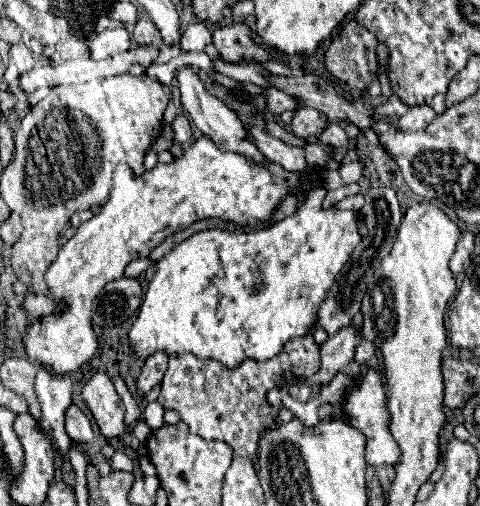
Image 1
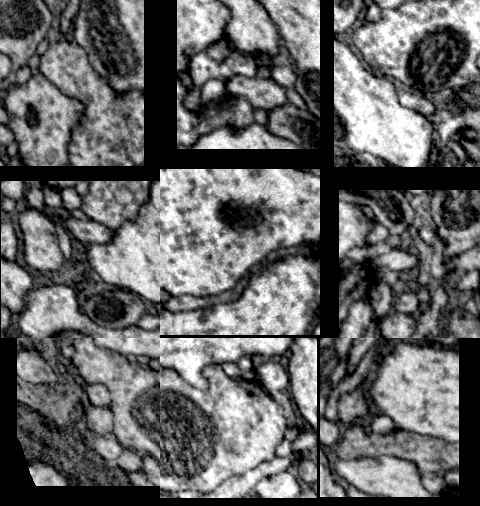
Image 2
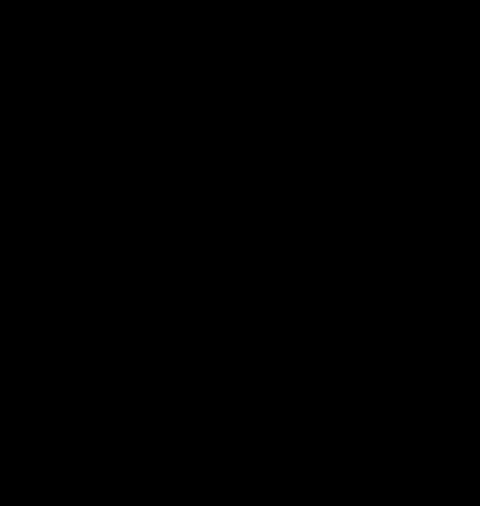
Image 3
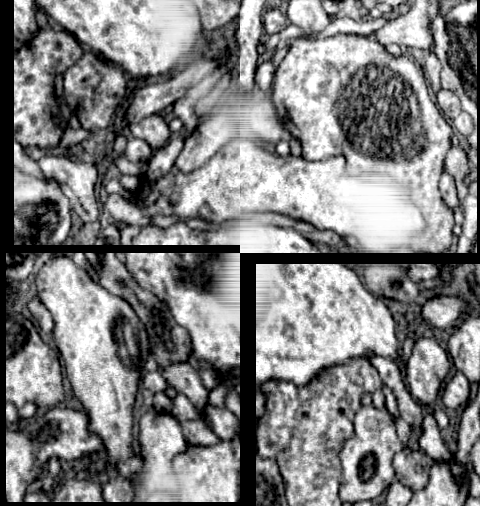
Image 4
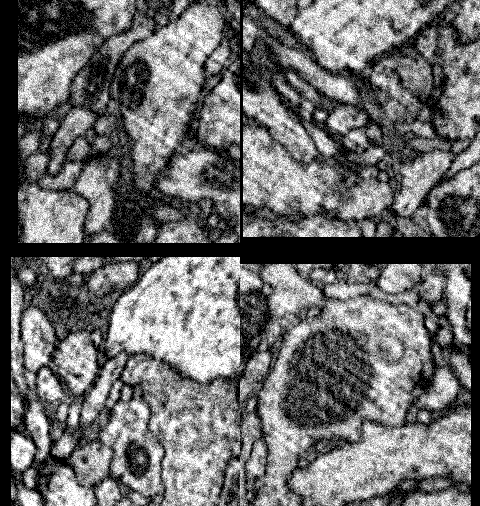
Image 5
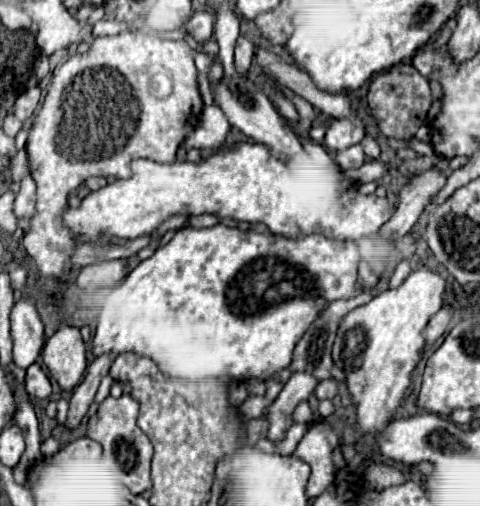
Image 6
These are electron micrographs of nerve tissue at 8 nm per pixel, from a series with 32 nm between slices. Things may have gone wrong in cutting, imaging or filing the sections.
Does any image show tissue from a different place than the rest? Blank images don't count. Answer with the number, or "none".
none

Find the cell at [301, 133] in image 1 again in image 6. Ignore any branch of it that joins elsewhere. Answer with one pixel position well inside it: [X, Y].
[350, 131]

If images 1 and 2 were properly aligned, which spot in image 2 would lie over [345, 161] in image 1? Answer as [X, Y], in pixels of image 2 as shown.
[399, 273]

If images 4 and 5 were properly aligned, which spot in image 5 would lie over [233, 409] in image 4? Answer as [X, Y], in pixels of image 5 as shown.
[29, 151]

